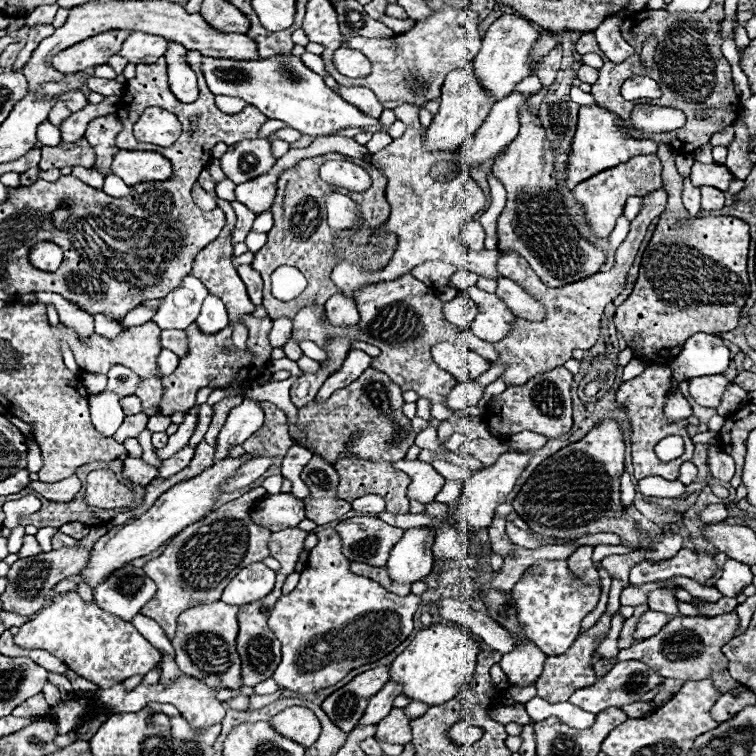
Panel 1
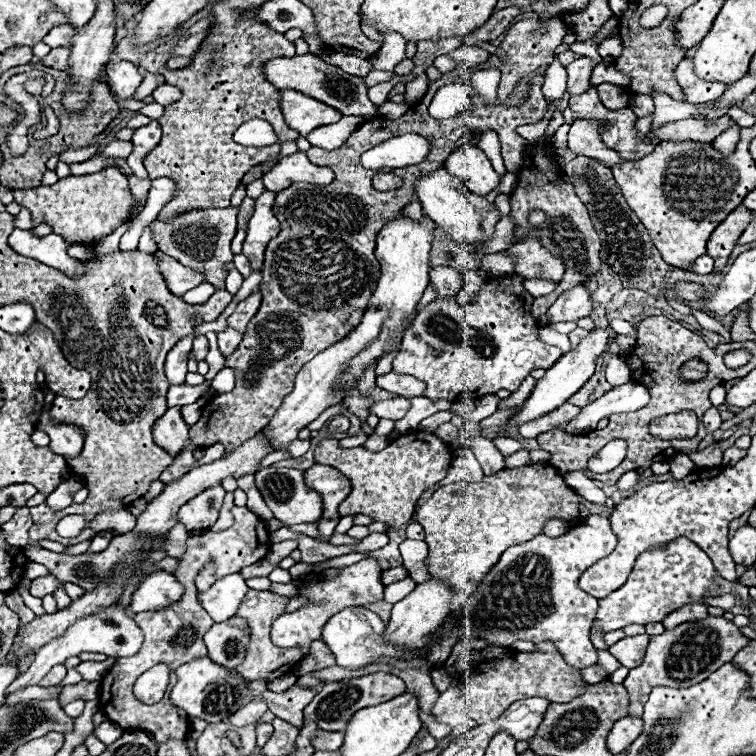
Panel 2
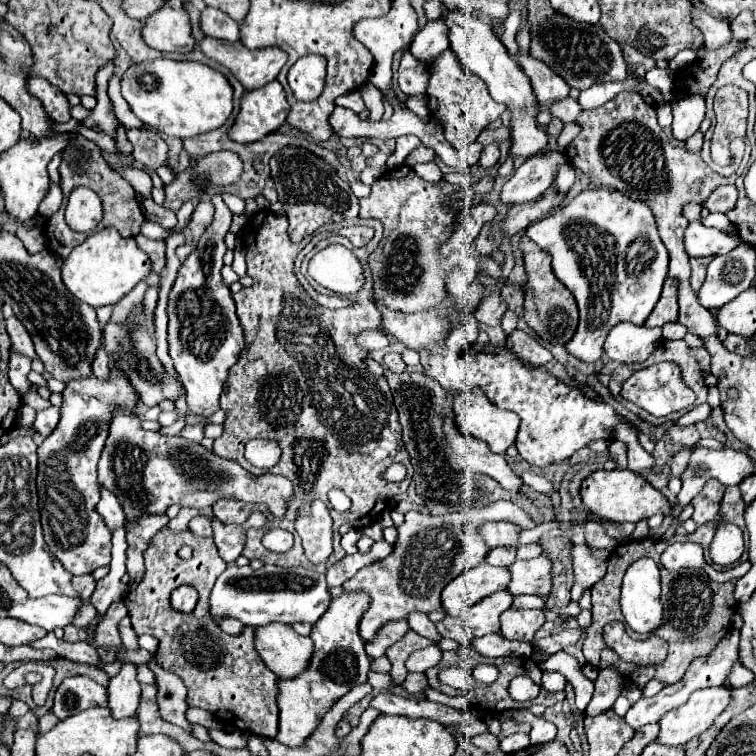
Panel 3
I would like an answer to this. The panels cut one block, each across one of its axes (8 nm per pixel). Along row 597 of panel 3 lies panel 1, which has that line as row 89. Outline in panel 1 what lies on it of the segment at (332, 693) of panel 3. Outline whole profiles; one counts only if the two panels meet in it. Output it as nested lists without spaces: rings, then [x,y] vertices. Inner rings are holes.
[[[352,86],[352,88],[338,88],[338,94],[346,100],[352,102],[352,106],[356,106],[358,110],[364,110],[364,114],[368,114],[370,118],[380,118],[382,114],[382,106],[378,102],[378,98],[372,94],[372,90],[362,88],[362,86]]]

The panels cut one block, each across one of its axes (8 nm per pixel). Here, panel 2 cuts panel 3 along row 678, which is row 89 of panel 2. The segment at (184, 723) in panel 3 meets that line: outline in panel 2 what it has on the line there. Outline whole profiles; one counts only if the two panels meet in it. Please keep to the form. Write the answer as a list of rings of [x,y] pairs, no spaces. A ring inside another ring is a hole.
[[[162,84],[162,86],[158,86],[158,88],[154,90],[152,96],[154,96],[154,100],[156,100],[158,104],[170,106],[172,102],[178,102],[178,100],[182,98],[182,90],[176,88],[176,86],[172,86],[172,84]]]

